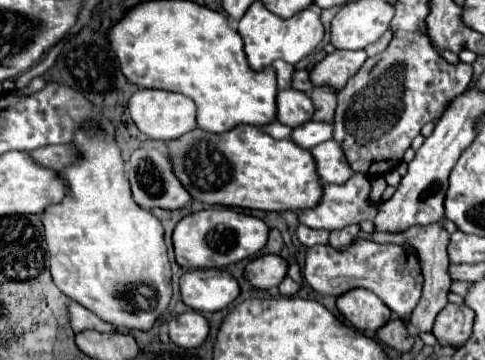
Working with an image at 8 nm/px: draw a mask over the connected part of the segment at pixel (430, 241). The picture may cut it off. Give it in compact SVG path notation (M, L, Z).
M441 219L439 223L431 223L431 227L409 227L407 231L403 231L403 233L395 233L395 235L383 232L374 232L367 235L367 233L360 231L353 241L357 241L357 239L369 239L376 243L399 243L399 245L409 245L409 247L417 249L417 253L419 253L419 257L421 257L423 273L425 273L425 287L423 287L423 297L421 297L419 305L415 307L413 315L409 317L409 323L411 323L419 333L431 333L431 331L433 331L433 323L435 323L439 311L447 305L447 293L449 293L449 287L451 287L451 277L449 277L449 255L447 255L447 245L449 245L451 239L449 239L447 229L443 227L443 219Z

